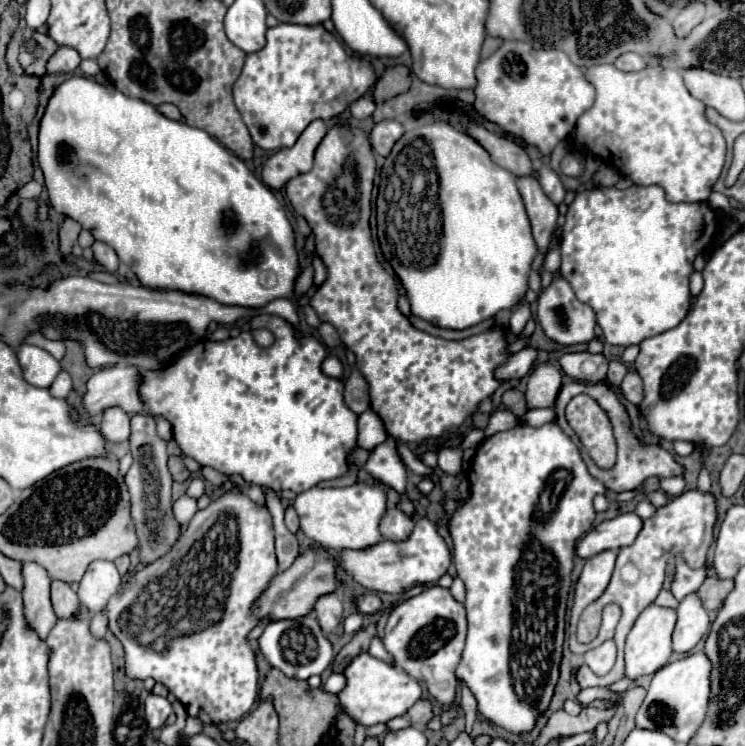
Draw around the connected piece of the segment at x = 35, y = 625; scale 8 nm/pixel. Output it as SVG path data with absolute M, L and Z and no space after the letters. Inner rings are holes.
M26 562L22 568L24 576L24 616L28 626L42 638L48 638L48 632L56 624L56 614L50 602L50 578L40 564Z

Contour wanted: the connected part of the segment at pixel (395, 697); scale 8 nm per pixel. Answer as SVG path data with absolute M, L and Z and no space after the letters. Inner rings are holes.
M368 652L358 654L346 666L344 676L346 676L346 686L338 692L340 706L356 724L362 724L364 728L370 728L380 722L388 722L396 716L404 716L408 708L416 700L420 700L420 694L422 694L420 684L412 676L408 676L402 668L388 666L382 660L372 658Z

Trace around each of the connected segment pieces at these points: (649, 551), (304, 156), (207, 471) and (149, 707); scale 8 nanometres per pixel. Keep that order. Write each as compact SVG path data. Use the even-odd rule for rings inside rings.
M686 490L684 494L680 494L678 498L668 502L666 506L658 508L652 518L644 520L638 538L630 546L620 548L612 580L610 580L606 592L600 598L600 600L606 600L606 602L614 602L622 608L622 618L620 618L620 622L616 626L616 634L614 634L614 642L618 646L618 658L616 658L614 668L606 676L596 676L594 672L590 672L590 668L586 664L582 664L578 668L580 676L576 674L580 688L608 686L608 684L612 684L612 682L616 682L624 676L624 640L626 640L626 634L630 632L638 614L646 606L650 606L656 600L658 592L662 590L664 570L666 570L668 558L682 554L690 568L702 568L706 564L708 548L714 540L716 520L718 520L718 510L716 510L714 494L698 492L698 490Z
M314 120L308 128L300 134L292 148L282 148L268 158L262 168L262 180L270 188L282 188L290 178L300 176L312 168L316 146L326 136L326 122Z
M202 468L202 476L204 476L204 480L206 480L210 486L222 486L222 484L228 480L226 474L216 472L214 468Z
M150 694L146 698L146 720L148 720L148 726L152 730L162 728L170 714L172 714L172 706L166 698L156 696L156 694Z

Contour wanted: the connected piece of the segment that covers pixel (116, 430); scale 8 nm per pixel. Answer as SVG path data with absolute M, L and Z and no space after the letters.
M120 406L106 408L102 424L100 424L100 432L104 434L104 438L110 444L118 444L118 442L128 440L128 436L130 436L130 416Z

